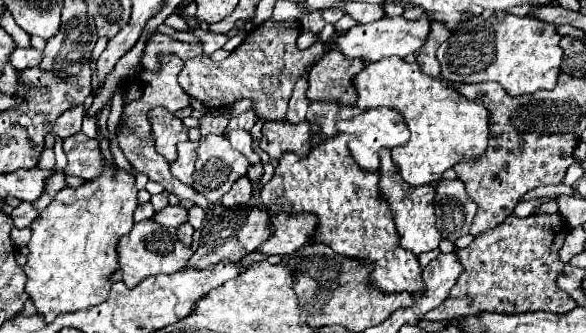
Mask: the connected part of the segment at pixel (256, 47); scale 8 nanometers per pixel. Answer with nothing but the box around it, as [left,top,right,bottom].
[143,20,323,120]

